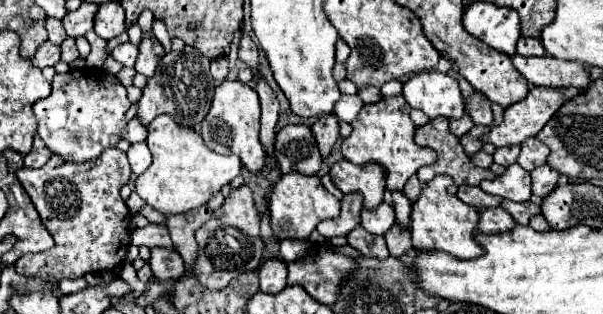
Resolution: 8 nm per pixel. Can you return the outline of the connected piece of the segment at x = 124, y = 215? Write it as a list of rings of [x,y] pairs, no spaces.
[[[112,147],[98,159],[86,163],[68,163],[58,155],[40,169],[18,169],[16,177],[30,195],[44,227],[54,237],[54,247],[36,255],[28,253],[16,261],[16,271],[32,277],[84,277],[88,271],[116,269],[122,265],[130,247],[130,209],[120,197],[120,187],[130,181],[126,153]]]

